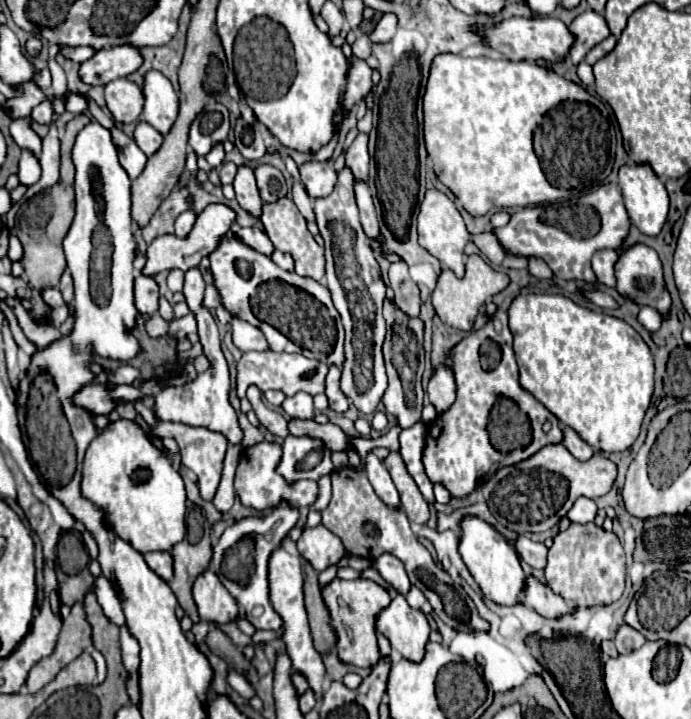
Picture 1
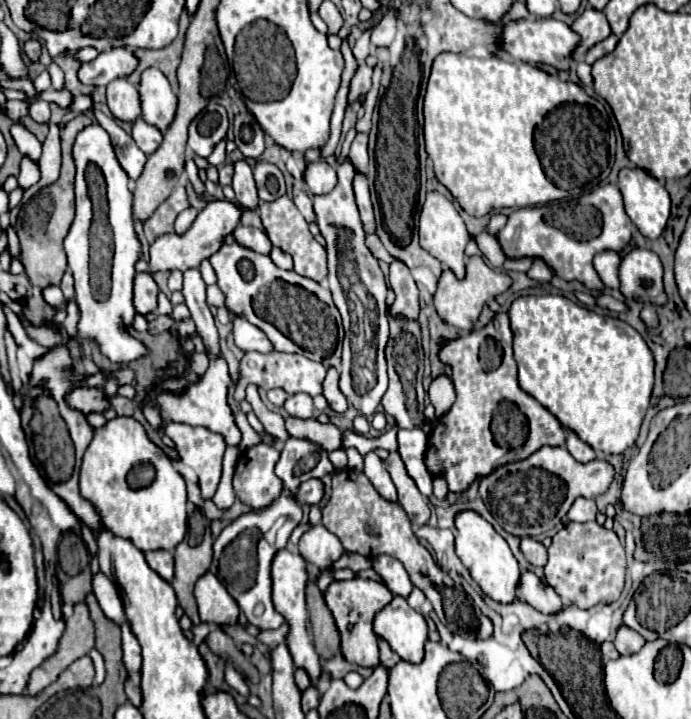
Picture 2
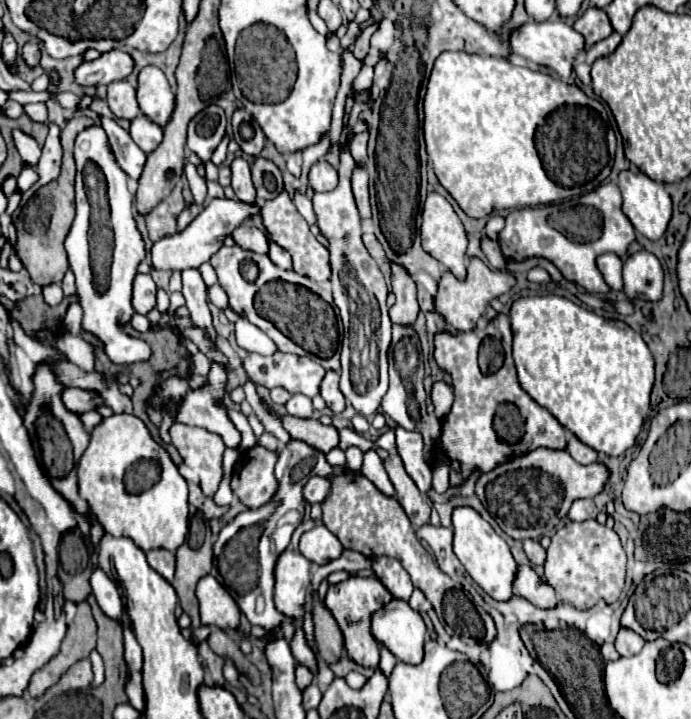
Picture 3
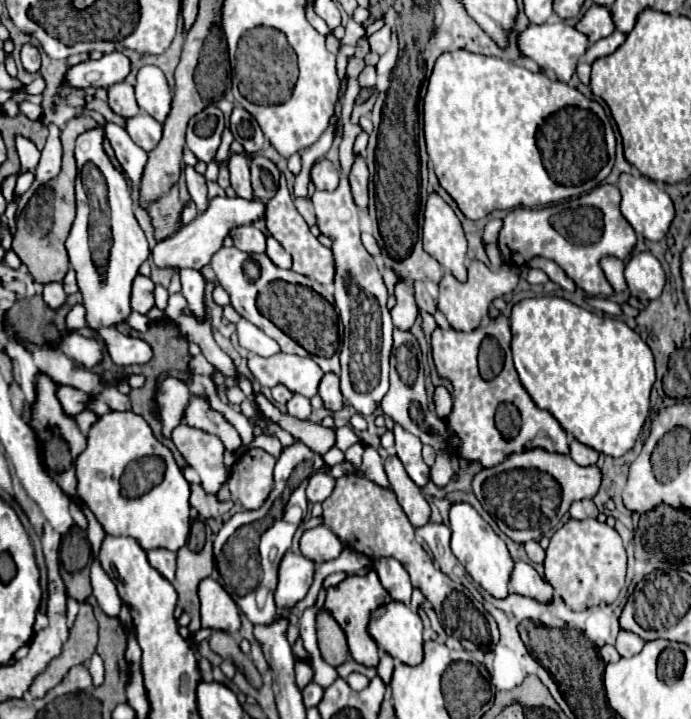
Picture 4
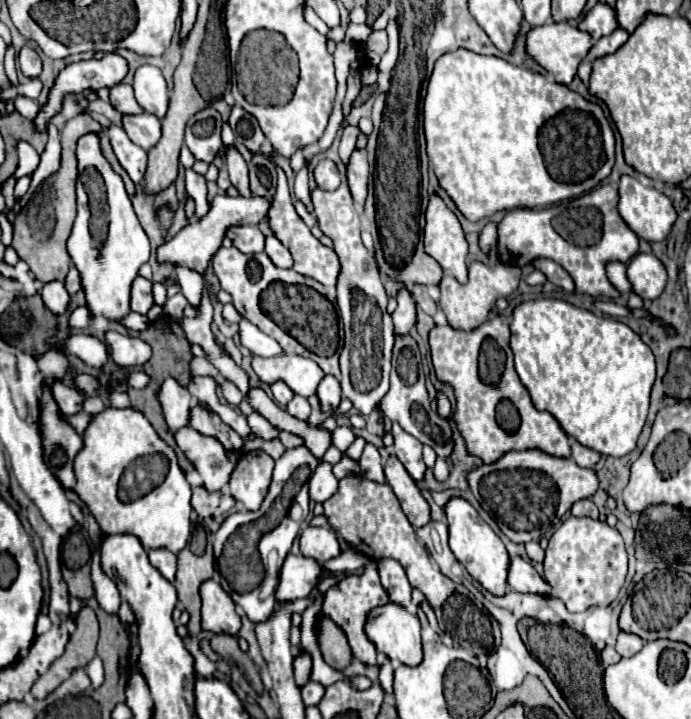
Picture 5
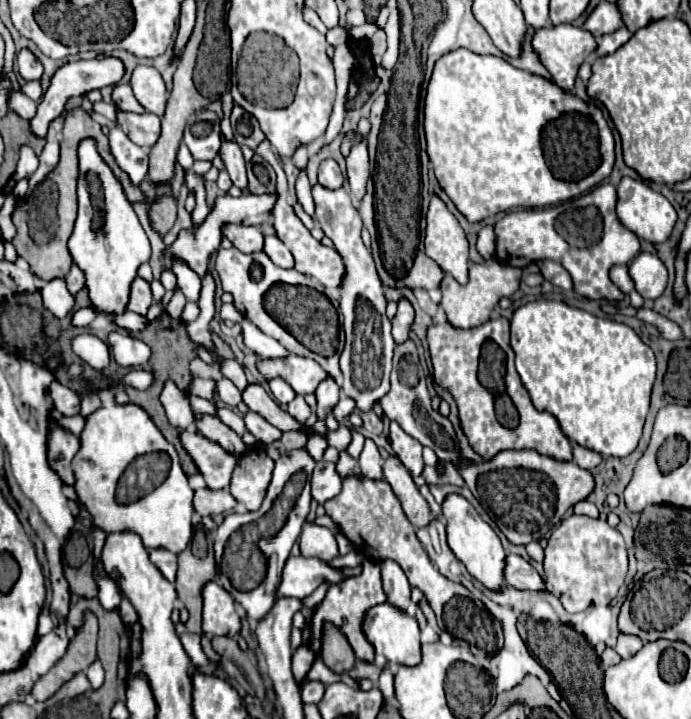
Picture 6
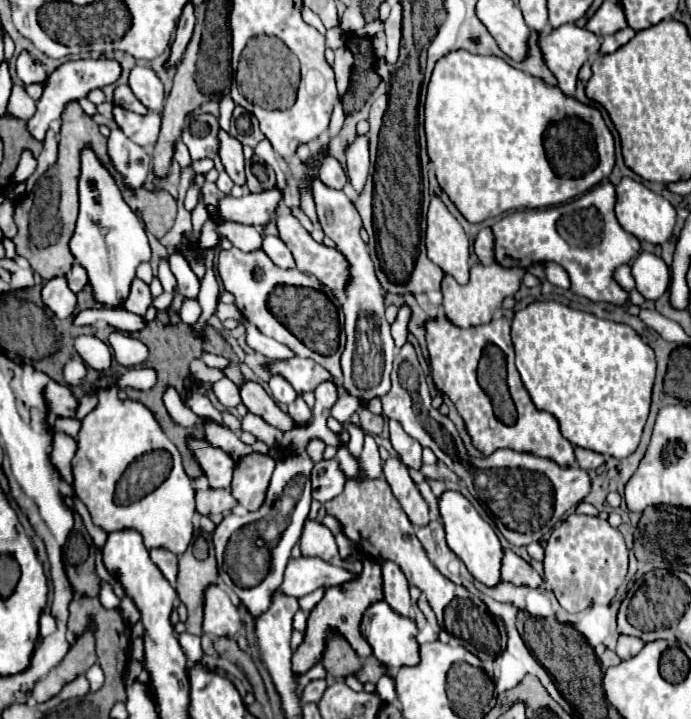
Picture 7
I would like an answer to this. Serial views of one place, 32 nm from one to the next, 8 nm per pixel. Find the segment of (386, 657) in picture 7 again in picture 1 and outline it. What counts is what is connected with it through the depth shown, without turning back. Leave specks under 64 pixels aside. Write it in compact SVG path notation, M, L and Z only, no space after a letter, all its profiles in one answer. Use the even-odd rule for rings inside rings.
M396 596L376 618L376 630L384 634L392 648L410 662L424 658L424 646L428 642L430 626L420 610L408 606L404 596Z

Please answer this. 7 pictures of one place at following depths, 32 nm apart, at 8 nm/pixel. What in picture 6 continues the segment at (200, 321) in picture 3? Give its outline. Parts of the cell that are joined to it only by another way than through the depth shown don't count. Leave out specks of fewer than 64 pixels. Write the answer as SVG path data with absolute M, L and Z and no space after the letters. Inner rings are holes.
M172 260L172 272L178 278L178 290L192 302L198 300L200 294L200 276L196 272L192 272L188 268L188 264L184 264L184 260Z

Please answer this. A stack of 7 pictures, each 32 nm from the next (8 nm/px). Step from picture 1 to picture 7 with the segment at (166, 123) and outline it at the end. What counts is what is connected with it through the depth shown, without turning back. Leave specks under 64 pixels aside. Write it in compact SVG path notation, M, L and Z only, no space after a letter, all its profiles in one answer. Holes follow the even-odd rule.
M134 66L128 78L128 86L136 94L136 98L154 112L162 112L164 106L164 86L158 76L144 66Z

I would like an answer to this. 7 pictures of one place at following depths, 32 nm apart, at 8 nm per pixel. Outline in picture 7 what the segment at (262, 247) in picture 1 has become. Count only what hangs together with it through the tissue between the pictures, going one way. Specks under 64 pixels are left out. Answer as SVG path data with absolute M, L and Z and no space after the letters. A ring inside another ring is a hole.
M220 220L218 232L228 238L236 248L240 248L242 252L252 252L258 250L262 246L262 236L254 226L246 226L246 224L236 224L232 220Z

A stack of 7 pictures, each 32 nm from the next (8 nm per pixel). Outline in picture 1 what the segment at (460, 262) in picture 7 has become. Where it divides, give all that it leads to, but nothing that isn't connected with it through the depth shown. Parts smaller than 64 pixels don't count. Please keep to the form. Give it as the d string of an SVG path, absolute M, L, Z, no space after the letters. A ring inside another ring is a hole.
M428 190L424 202L420 204L418 214L418 242L426 248L434 258L438 258L444 266L448 266L456 276L464 276L464 246L472 236L468 234L460 212L454 202L438 190Z

